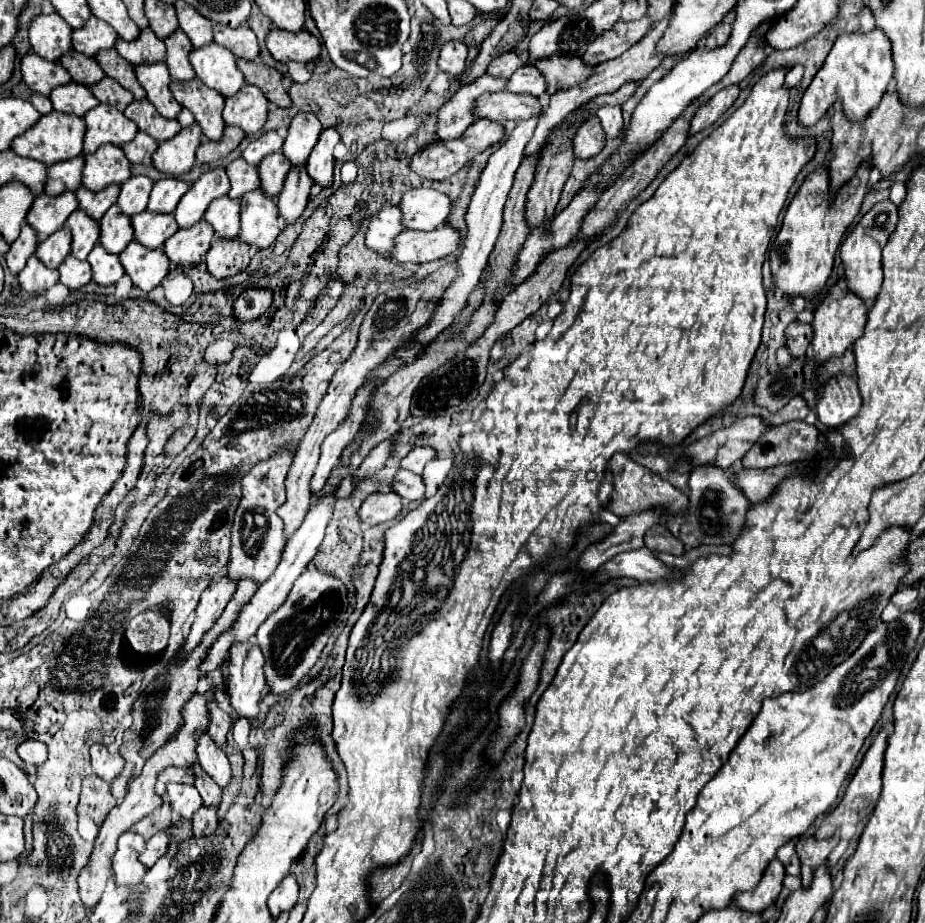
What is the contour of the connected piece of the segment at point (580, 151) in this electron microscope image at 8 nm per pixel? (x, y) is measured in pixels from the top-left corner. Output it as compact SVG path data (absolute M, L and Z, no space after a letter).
M596 115L586 119L578 127L574 141L572 141L574 153L578 159L590 159L590 157L598 155L602 151L604 143L606 143L606 135L604 135L604 129L602 129L600 119Z

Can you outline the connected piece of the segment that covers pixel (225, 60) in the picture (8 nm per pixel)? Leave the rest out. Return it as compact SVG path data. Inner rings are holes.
M214 41L200 49L194 47L188 55L188 61L196 71L196 77L224 97L230 97L244 85L244 75L236 67L236 57Z

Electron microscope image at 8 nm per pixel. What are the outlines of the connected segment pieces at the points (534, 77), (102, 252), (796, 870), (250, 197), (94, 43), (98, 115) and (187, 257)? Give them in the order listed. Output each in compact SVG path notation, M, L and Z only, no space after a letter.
M520 67L506 83L506 89L512 93L528 93L534 97L540 97L542 93L546 93L544 89L544 77L538 75L536 67Z
M96 245L90 255L88 255L88 263L92 265L92 273L94 273L94 281L98 285L114 285L122 275L124 275L124 267L120 263L118 255L108 253L102 245Z
M796 839L788 841L786 845L782 845L776 853L776 857L784 863L784 869L788 875L794 875L794 877L800 877L800 863L798 863L798 857L796 857L796 851L794 851L794 845L796 845Z
M262 189L250 191L242 197L242 229L240 239L254 249L270 247L280 233L278 205L266 197Z
M90 17L82 27L72 31L72 47L88 57L94 57L100 49L114 47L116 37L116 31L108 23Z
M100 103L92 111L84 115L86 121L86 135L84 135L84 151L92 153L98 149L98 145L112 143L112 145L124 145L126 141L132 141L138 127L116 107Z
M204 219L190 225L190 227L182 227L178 229L166 243L164 243L164 253L168 255L168 259L178 265L194 265L202 259L202 255L206 255L206 251L210 249L214 237L214 229L210 223L206 223Z

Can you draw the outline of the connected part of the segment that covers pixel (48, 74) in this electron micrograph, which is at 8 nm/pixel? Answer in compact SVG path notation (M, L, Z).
M26 53L20 59L20 69L22 69L24 83L32 91L36 91L36 93L40 93L44 97L48 97L48 93L52 89L56 89L60 85L66 85L68 79L70 79L68 71L60 63L44 61L36 53Z

